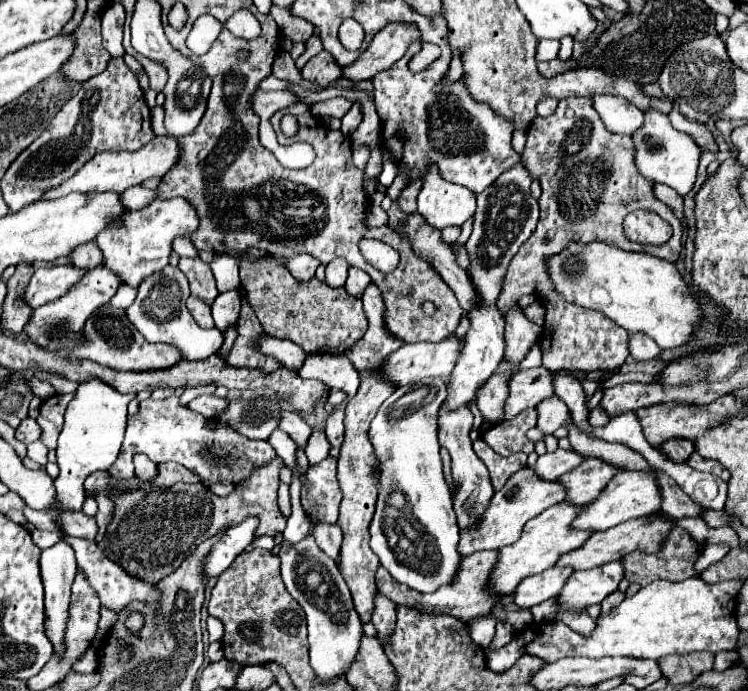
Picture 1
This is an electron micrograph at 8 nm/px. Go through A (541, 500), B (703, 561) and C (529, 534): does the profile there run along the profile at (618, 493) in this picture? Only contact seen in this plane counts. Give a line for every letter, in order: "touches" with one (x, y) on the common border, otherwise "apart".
A: apart
B: apart
C: touches (581, 528)

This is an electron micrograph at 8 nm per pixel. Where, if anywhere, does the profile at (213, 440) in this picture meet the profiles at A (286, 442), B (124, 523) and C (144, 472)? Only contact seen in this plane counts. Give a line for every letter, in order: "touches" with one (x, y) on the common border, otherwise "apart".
A: touches (272, 447)
B: touches (254, 469)
C: touches (145, 455)

